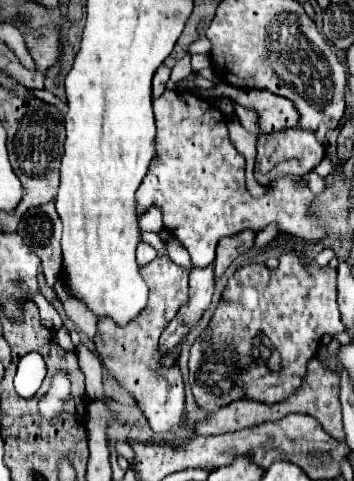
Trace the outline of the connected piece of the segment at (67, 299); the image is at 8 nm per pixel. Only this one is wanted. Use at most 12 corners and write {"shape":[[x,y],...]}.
{"shape":[[57,281],[55,293],[65,313],[93,341],[97,317],[81,301],[73,299],[65,281]]}

